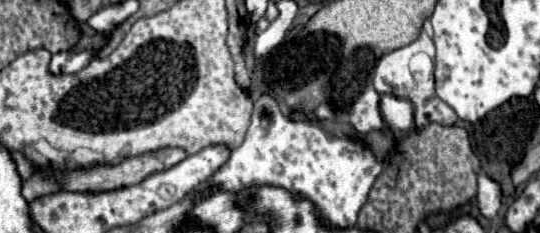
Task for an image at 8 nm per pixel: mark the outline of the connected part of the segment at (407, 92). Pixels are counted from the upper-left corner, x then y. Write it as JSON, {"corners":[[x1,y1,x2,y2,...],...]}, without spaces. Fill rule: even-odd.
{"corners":[[425,29,419,33,419,37,409,43,407,47,395,49,387,55,383,55,375,67,375,77,373,77,373,87,379,93,389,93,401,99,407,99,413,103,413,115,417,111,417,119,419,119,419,111,425,107,425,101,435,97,435,79,433,79,433,55,435,55,435,47,431,37,425,33]]}

